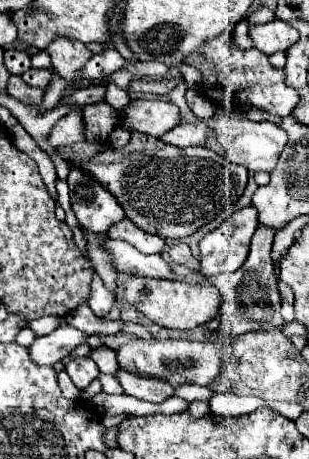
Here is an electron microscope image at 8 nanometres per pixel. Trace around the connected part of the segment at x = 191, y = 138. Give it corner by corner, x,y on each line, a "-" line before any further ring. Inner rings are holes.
195,122
195,124
181,124
169,132
165,132
161,136
161,140
165,144
173,144
179,148
187,148
187,146
203,146
205,144
205,136
209,132
209,126
205,122

